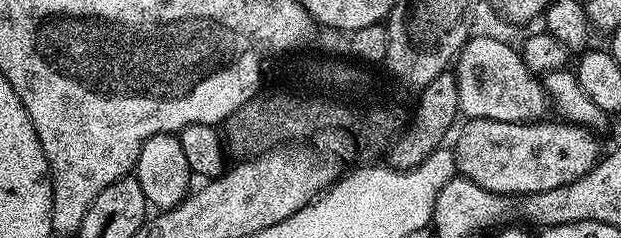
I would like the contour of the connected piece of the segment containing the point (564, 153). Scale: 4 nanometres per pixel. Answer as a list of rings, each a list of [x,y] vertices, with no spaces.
[[[471,118],[462,131],[459,129],[458,143],[452,146],[454,163],[458,166],[458,174],[463,178],[471,178],[480,188],[489,194],[535,194],[548,192],[552,188],[560,188],[580,180],[590,171],[598,159],[603,157],[604,149],[598,143],[599,135],[583,126],[571,126],[561,120],[539,120],[537,122],[501,122],[487,118]]]

